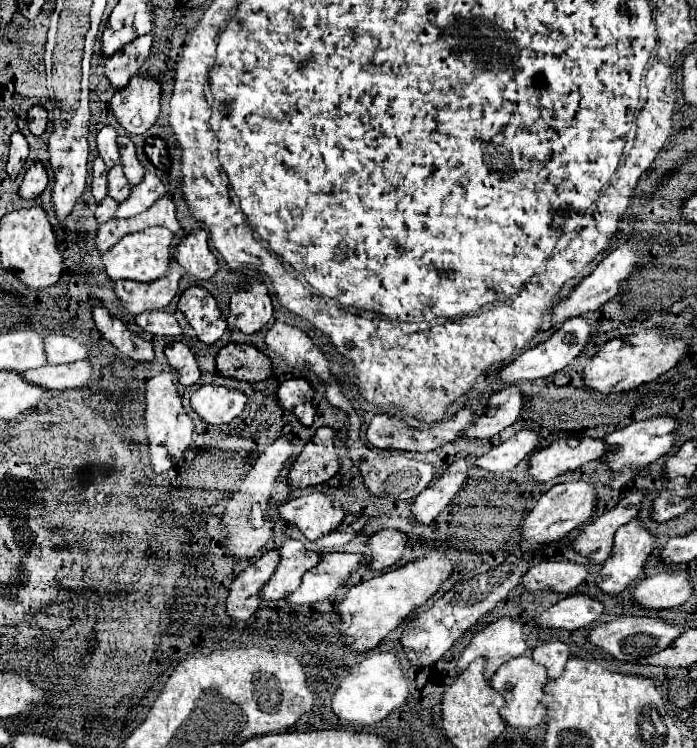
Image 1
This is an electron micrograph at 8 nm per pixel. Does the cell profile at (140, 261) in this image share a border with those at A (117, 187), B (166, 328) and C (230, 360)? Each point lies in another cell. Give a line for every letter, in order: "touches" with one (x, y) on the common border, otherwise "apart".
A: apart
B: apart
C: apart

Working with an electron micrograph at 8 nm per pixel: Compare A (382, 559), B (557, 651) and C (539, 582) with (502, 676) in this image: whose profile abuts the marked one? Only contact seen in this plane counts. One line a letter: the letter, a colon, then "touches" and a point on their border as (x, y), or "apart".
A: apart
B: touches (539, 664)
C: apart

